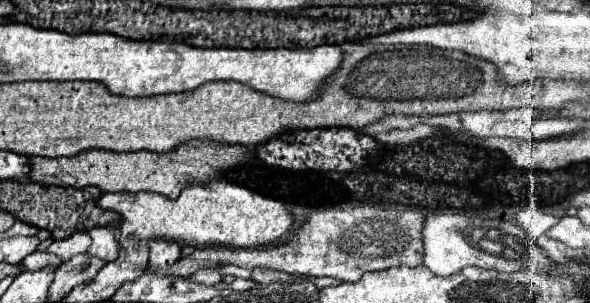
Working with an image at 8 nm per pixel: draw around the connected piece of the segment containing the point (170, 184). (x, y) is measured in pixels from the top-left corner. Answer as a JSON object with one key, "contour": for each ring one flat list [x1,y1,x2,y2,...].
{"contour":[[188,141,168,153,114,153,102,149,86,149,74,157,46,159,30,157,28,179,40,185,58,187,98,187,102,191,156,191,176,199,188,183,208,183,220,171,236,167,250,157,250,147,240,145,208,145,206,141]]}

